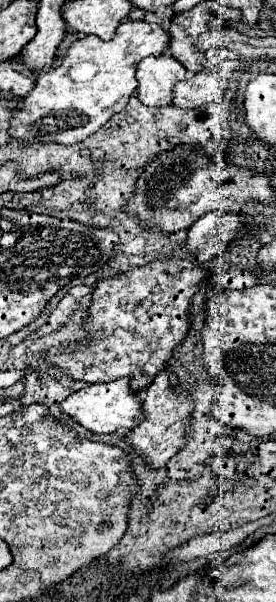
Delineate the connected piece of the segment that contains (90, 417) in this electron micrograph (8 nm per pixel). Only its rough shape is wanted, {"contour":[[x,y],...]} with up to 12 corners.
{"contour":[[129,381],[93,383],[59,403],[91,433],[141,423]]}

